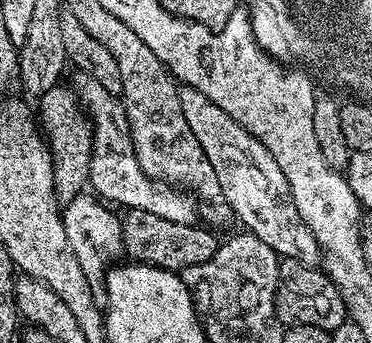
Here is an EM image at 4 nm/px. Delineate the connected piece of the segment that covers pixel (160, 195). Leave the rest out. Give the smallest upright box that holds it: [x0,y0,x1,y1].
[72,72,199,225]

